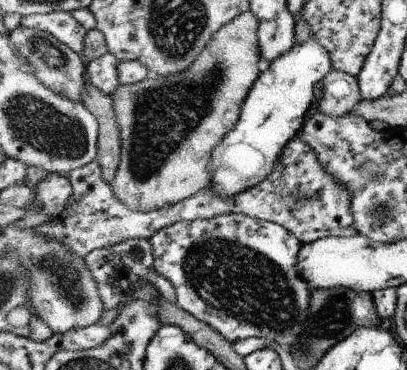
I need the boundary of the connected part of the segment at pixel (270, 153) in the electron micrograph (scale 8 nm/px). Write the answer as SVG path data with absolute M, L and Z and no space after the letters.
M312 37L304 43L294 44L282 57L274 59L246 97L237 125L214 149L209 188L225 200L256 187L260 181L266 181L274 171L274 165L278 165L282 149L290 143L292 135L302 129L308 109L316 103L314 87L333 70L329 50Z

